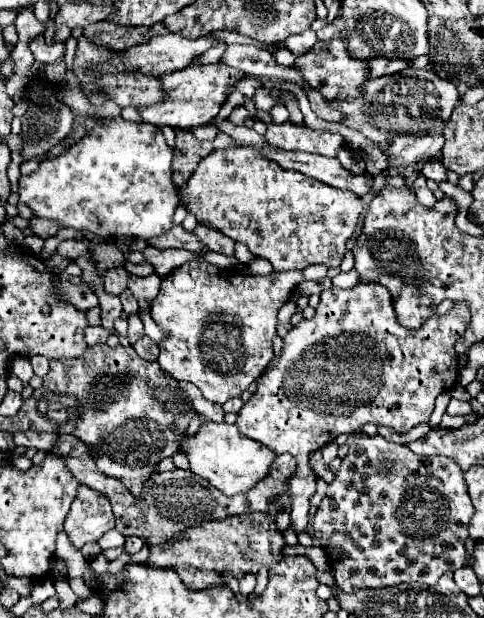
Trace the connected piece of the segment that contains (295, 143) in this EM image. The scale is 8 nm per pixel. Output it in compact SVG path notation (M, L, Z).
M257 110L255 120L261 120L267 124L267 142L277 146L277 148L285 148L285 150L305 150L305 152L317 152L323 156L331 156L335 158L339 148L345 146L345 138L339 132L319 132L313 130L309 126L297 126L291 124L289 120L283 124L275 124L269 112L261 112Z

